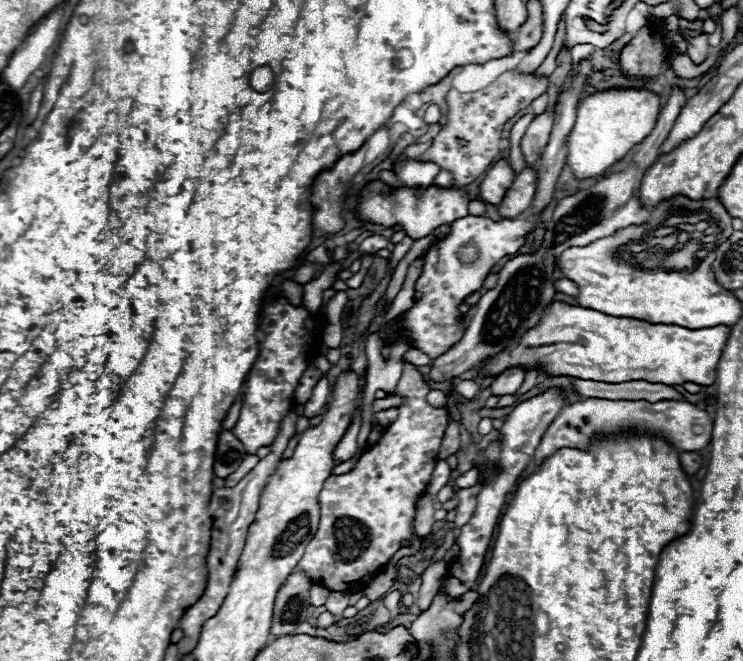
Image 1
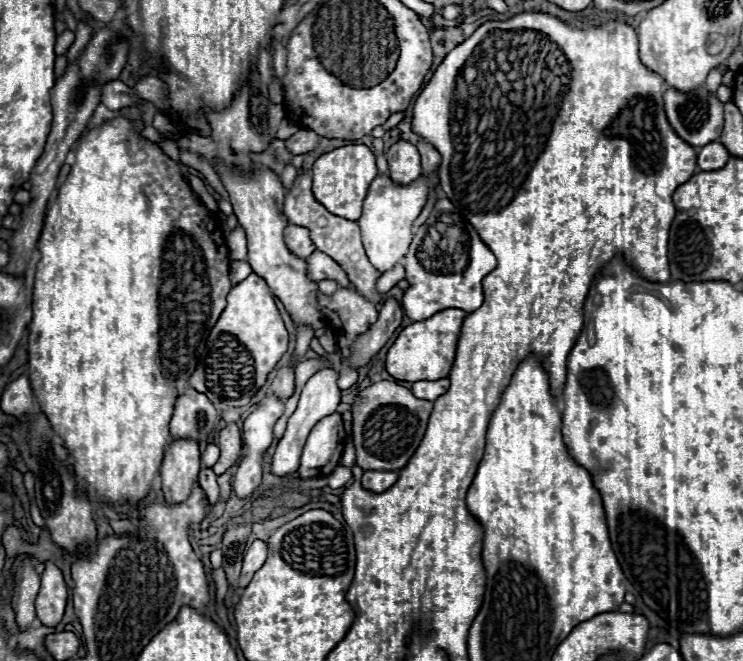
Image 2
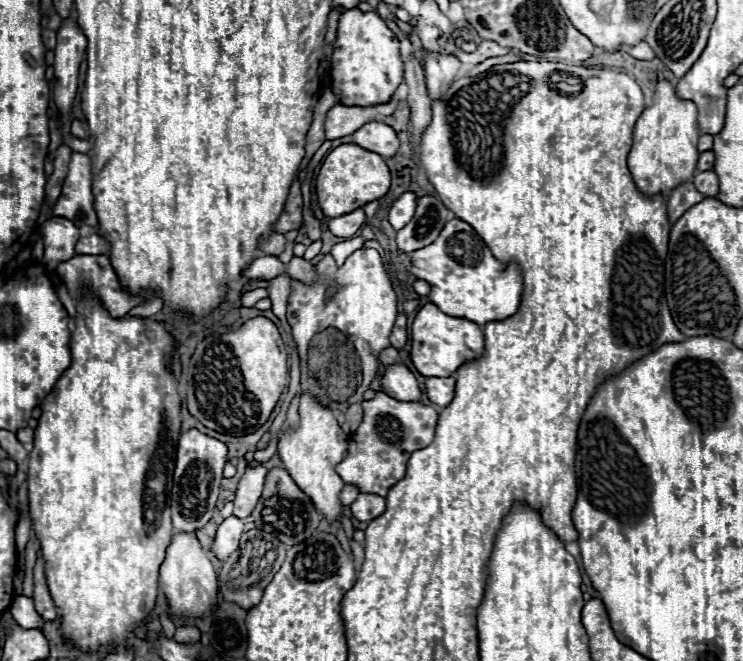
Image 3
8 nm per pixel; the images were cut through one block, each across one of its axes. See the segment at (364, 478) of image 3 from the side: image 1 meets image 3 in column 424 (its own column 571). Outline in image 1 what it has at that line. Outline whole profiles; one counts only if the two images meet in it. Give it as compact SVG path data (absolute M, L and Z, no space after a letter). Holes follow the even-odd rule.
M586 398L576 404L564 406L554 422L548 426L544 438L540 440L534 462L542 464L544 458L554 454L558 448L586 448L590 436L596 432L616 432L622 428L634 428L638 432L662 432L678 450L700 450L710 444L710 430L714 428L714 418L710 412L680 400L660 400L660 402L646 402L646 400L600 400L600 398Z

